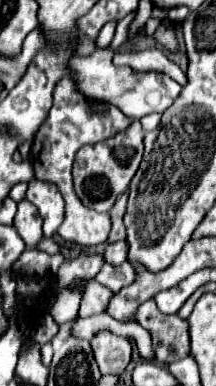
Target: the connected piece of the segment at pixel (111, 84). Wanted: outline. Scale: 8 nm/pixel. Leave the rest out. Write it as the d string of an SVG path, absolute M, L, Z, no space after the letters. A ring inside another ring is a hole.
M98 48L90 56L82 56L82 58L74 56L72 78L78 82L84 96L88 96L90 100L96 100L96 102L112 102L114 106L118 106L124 112L124 116L128 116L132 120L138 120L152 112L162 112L174 104L174 100L178 98L178 94L182 90L182 86L178 82L174 82L170 76L158 74L158 72L136 74L130 68L114 68L113 53L112 48Z

